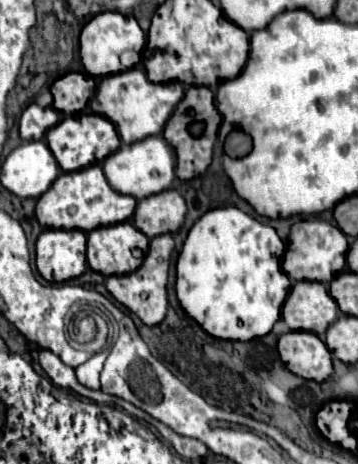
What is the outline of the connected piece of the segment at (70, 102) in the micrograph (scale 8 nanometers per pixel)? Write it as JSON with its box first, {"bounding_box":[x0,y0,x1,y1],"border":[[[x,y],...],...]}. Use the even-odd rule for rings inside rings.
{"bounding_box":[51,73,95,115],"border":[[[67,73],[51,85],[53,107],[63,115],[75,115],[83,111],[93,97],[95,79],[85,73]]]}

